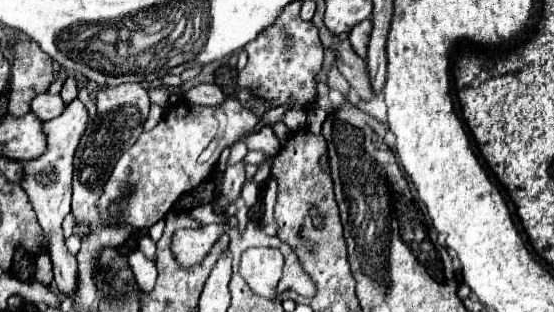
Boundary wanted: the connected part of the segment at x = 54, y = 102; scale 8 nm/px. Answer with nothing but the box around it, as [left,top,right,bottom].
[30,94,66,122]

